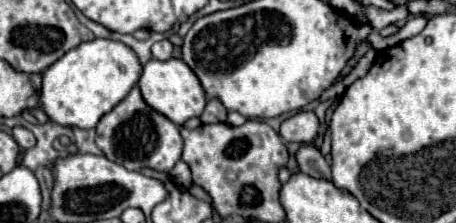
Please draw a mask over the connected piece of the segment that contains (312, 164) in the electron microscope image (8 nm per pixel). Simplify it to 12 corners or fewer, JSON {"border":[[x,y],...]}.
{"border":[[314,146],[298,150],[296,160],[304,174],[332,180],[330,166]]}

